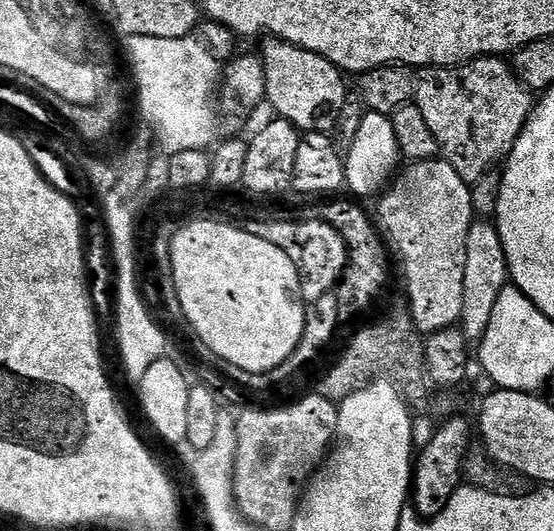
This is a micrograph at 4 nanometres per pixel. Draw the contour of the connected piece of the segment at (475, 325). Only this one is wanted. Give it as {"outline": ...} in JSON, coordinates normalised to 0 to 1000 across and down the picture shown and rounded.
{"outline":[[[877,412],[857,414],[845,435],[845,465],[838,488],[838,578],[830,618],[843,644],[868,644],[881,616],[881,601],[888,601],[888,578],[895,578],[895,563],[903,563],[903,548],[913,544],[919,529],[921,505],[897,422]]]}

